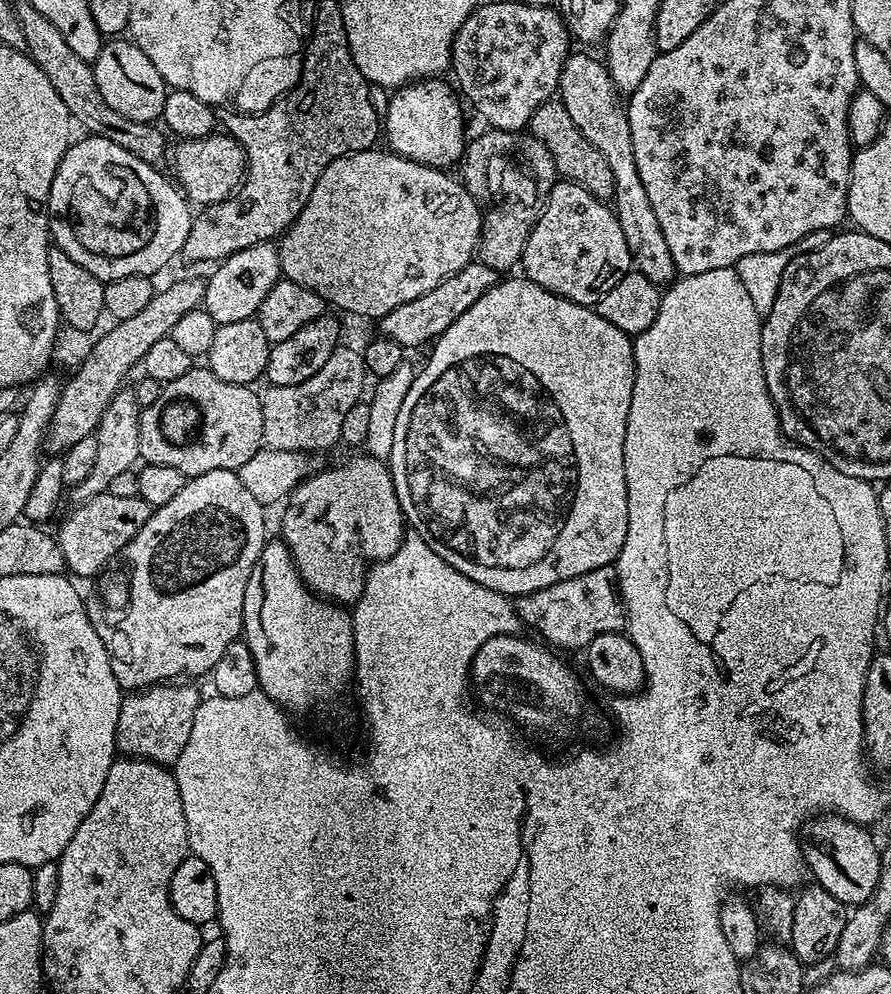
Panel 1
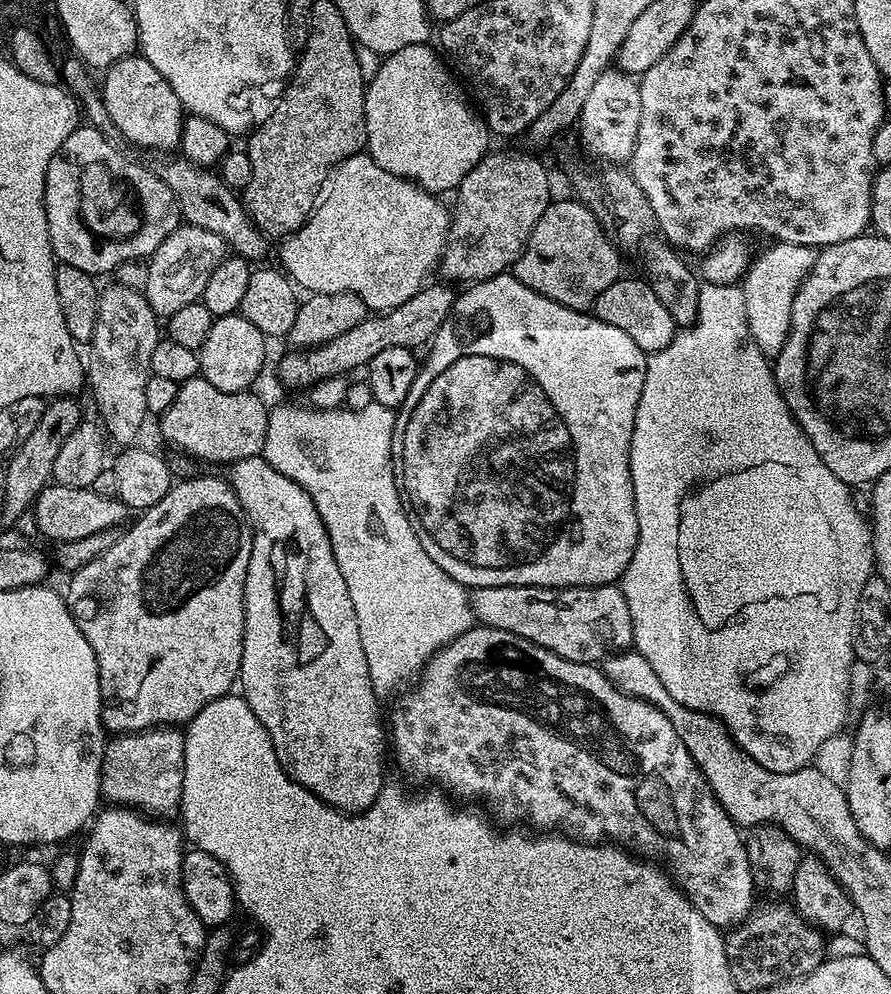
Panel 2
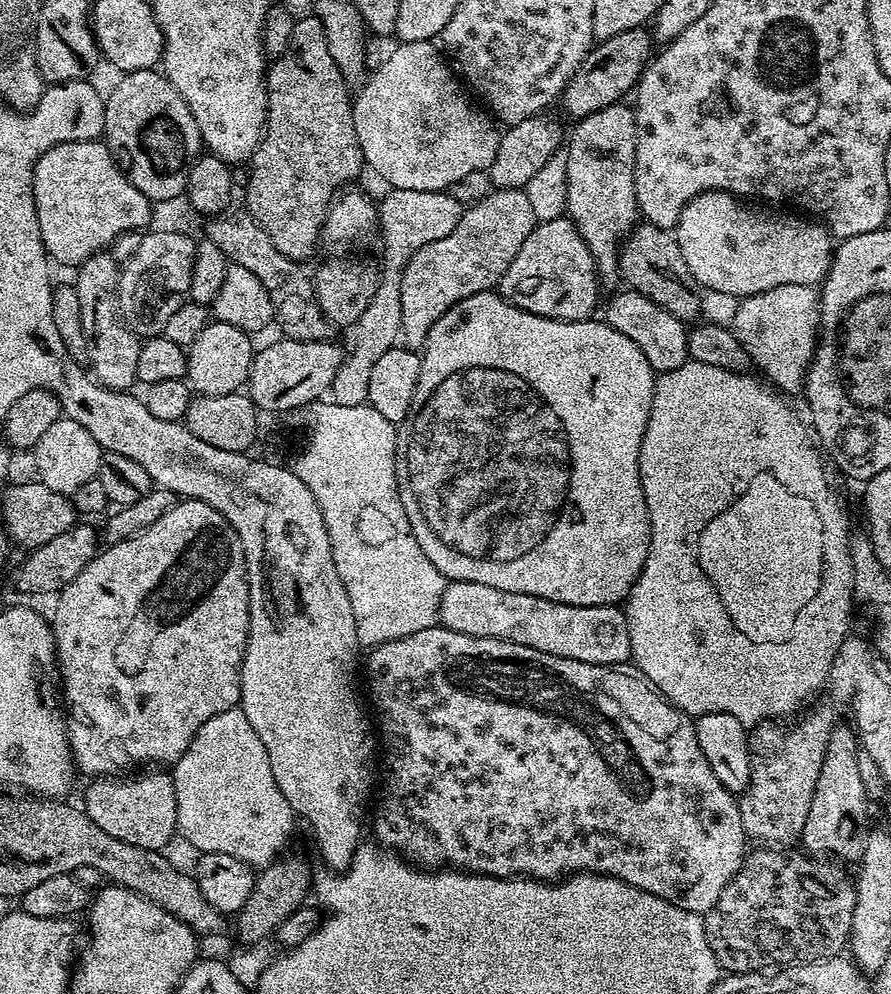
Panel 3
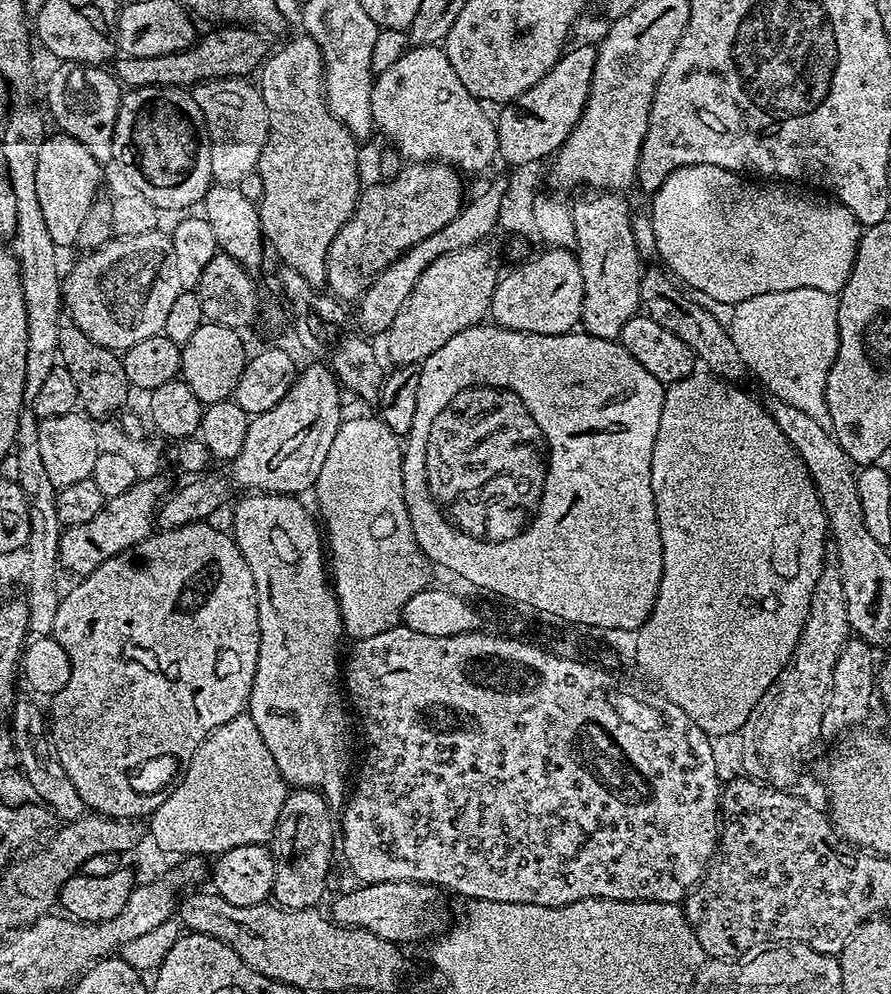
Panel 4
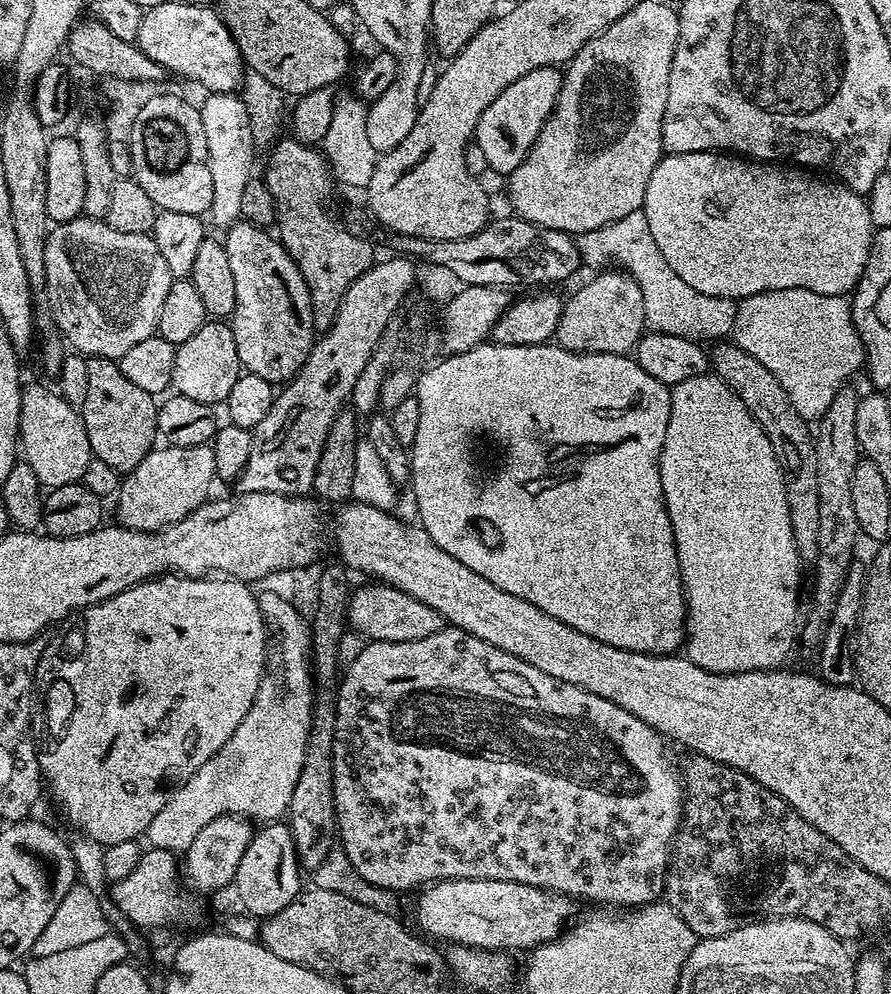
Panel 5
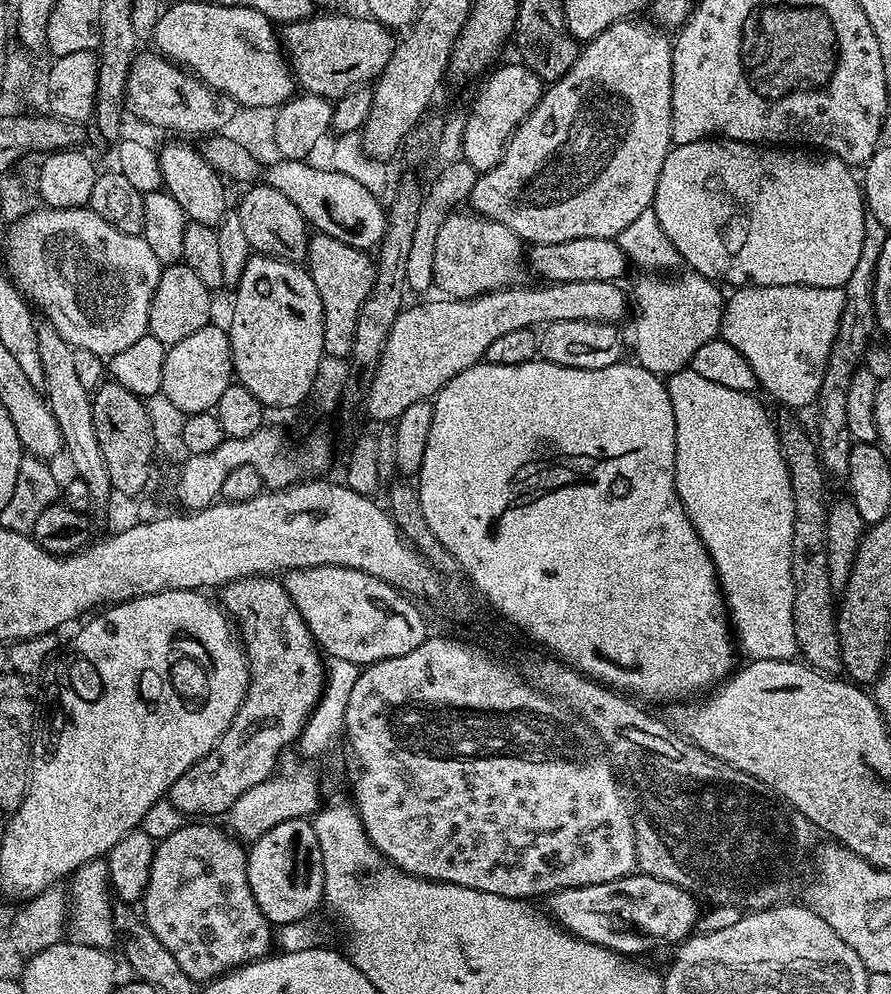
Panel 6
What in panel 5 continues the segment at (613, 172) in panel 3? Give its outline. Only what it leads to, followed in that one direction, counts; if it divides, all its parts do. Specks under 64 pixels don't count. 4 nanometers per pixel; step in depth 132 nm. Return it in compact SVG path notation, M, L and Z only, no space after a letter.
M620 270L600 272L572 297L564 300L555 343L582 354L618 354L627 356L644 335L642 292L634 278Z

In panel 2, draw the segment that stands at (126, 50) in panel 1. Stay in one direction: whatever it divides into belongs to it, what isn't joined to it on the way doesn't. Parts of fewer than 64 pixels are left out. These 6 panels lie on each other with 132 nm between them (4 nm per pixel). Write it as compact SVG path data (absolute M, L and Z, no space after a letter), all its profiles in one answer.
M133 54L114 62L103 76L102 95L106 114L112 119L114 126L118 126L121 137L140 148L171 153L179 145L186 112L181 107L178 94L174 94L162 74L158 74L158 70L150 66L145 56Z

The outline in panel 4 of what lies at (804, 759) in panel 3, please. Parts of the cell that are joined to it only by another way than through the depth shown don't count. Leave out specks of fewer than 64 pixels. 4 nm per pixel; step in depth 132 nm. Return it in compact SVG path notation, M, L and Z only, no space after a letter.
M825 563L820 571L810 610L802 626L802 634L794 646L788 665L758 698L754 710L738 733L740 764L753 780L771 787L791 789L800 776L800 767L808 751L821 739L822 710L826 710L828 695L834 682L834 662L853 635L850 614L846 614L846 593L842 591L840 569L835 563Z

